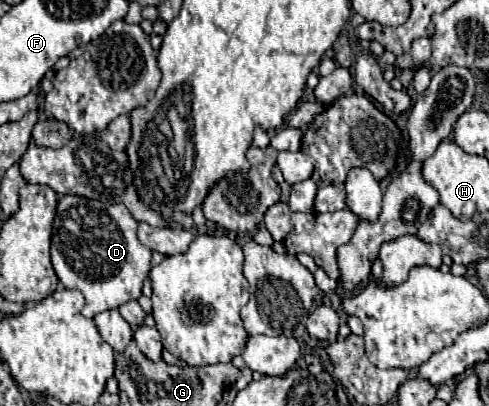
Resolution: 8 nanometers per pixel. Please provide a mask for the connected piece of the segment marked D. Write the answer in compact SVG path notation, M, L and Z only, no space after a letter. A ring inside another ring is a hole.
M62 195L58 199L54 229L52 229L52 265L66 289L82 291L86 303L84 317L94 317L106 309L118 309L122 303L138 299L142 295L142 283L150 273L152 251L138 241L138 221L122 207L122 203L102 203L96 199L82 199L78 195Z

